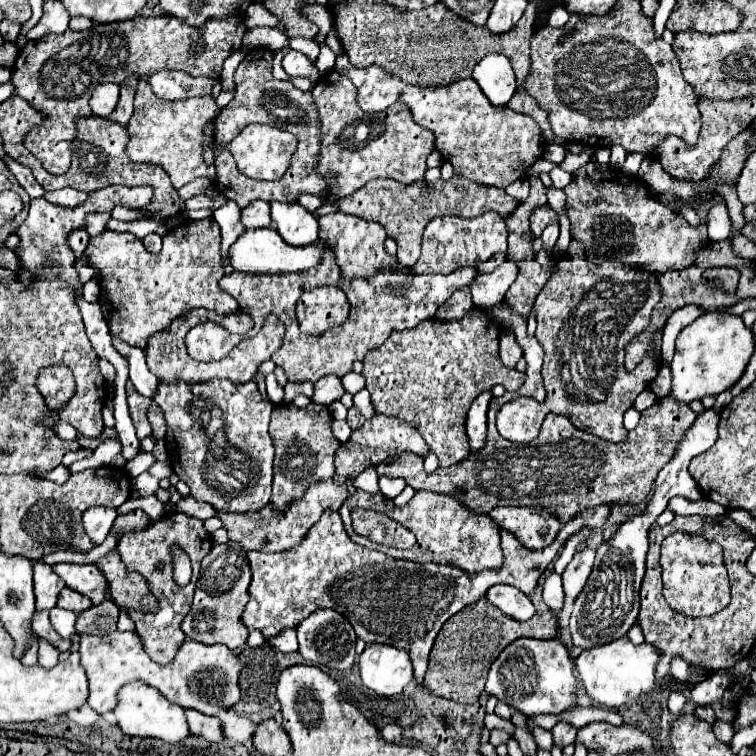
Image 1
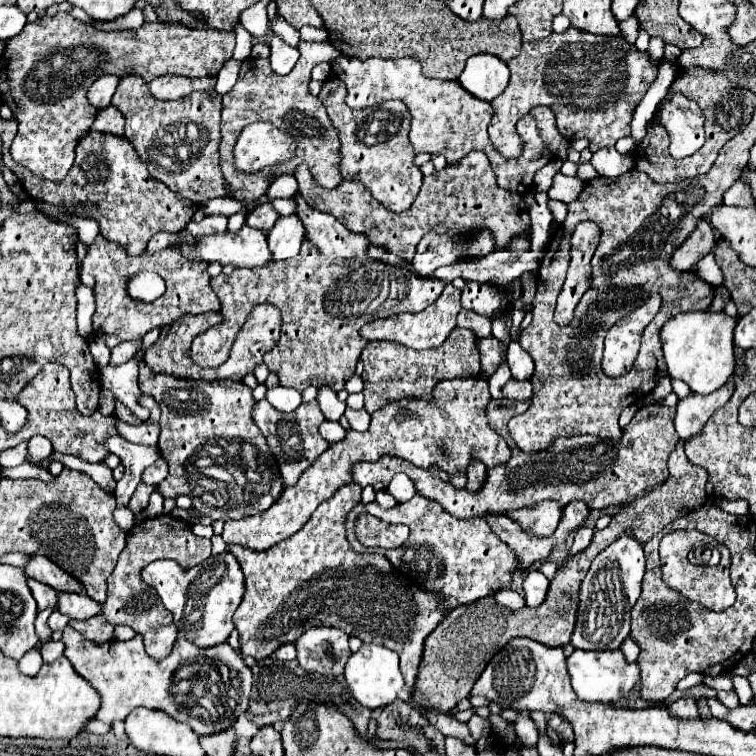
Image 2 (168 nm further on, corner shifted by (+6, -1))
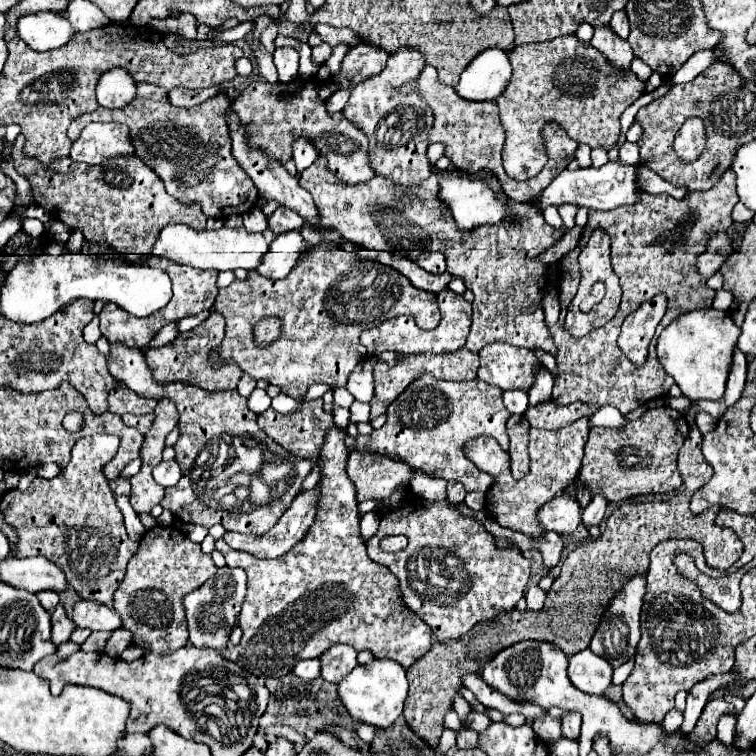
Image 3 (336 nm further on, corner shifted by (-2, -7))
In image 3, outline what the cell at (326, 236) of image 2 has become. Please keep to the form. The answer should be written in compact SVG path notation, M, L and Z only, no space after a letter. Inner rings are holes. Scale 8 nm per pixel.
M229 108L229 112L227 112L227 124L229 124L229 136L231 136L231 152L233 152L233 156L239 160L239 166L241 166L241 168L251 176L251 180L255 182L259 194L261 194L265 200L277 200L281 206L287 206L287 208L299 212L307 224L311 224L311 226L315 226L315 228L323 228L323 226L319 224L317 208L315 208L309 192L305 192L305 190L299 186L297 178L291 176L291 174L285 170L283 164L277 164L277 160L273 160L271 156L265 156L265 152L257 152L257 148L253 150L253 148L249 148L249 144L245 144L245 136L247 136L245 126L241 124L241 120L237 120L237 114L235 114L231 108Z

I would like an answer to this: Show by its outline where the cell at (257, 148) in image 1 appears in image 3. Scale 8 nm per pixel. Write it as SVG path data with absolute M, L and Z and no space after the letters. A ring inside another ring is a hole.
M137 84L135 100L121 110L99 108L93 114L79 116L69 126L69 138L77 140L89 122L121 122L129 126L135 156L139 156L165 184L167 194L181 204L201 204L207 218L225 220L233 214L249 212L259 198L253 180L237 164L231 154L231 142L225 124L227 96L217 94L195 108L177 108L169 104L167 90L155 84ZM209 122L211 122L211 148L209 148ZM215 162L215 172L213 172ZM215 174L215 180L213 180Z

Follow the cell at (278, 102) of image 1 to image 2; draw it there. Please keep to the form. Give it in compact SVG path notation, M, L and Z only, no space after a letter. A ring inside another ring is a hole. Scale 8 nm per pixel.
M301 42L301 58L295 64L295 68L287 74L287 76L279 76L273 74L269 60L263 58L247 58L241 64L239 70L239 78L237 84L233 86L233 90L229 94L223 96L223 112L221 112L221 146L233 146L237 134L241 132L241 128L245 124L251 122L271 122L275 126L279 126L281 130L285 130L287 134L291 134L297 142L297 152L295 158L289 160L283 166L277 166L275 170L263 170L257 176L251 174L241 174L235 172L233 168L233 158L227 152L221 152L221 172L231 188L233 198L237 200L257 200L261 196L267 194L269 190L269 178L271 176L281 176L281 174L295 174L295 168L301 166L303 162L309 166L313 180L321 186L321 188L335 188L341 182L337 164L339 164L339 140L337 140L337 130L333 128L323 104L319 102L319 98L309 94L309 80L311 80L311 70L319 64L319 62L331 62L337 58L337 54L341 54L335 46L331 46L331 42Z

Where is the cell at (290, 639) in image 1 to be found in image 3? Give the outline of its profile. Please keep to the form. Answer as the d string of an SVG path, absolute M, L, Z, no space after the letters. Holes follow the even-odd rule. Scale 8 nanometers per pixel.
M301 660L295 670L293 670L295 676L299 676L301 680L305 682L313 682L317 678L321 678L321 660Z

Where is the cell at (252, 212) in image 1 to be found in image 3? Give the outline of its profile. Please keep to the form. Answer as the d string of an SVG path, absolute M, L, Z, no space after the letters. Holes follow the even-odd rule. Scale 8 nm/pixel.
M279 206L271 216L269 216L269 228L275 232L275 236L283 234L283 232L291 232L291 230L299 230L305 224L305 220L293 212L291 208Z

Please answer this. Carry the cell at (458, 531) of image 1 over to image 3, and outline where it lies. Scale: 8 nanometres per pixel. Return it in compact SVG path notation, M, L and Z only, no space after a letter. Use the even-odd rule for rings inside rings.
M417 498L411 506L389 512L381 518L379 530L373 540L366 543L367 554L387 566L399 580L401 600L407 604L411 612L415 612L421 620L425 620L439 642L459 640L463 634L467 634L475 624L493 620L499 612L509 612L513 606L521 600L525 594L525 586L529 580L529 560L515 548L499 550L493 544L493 536L485 530L485 526L471 516L463 516L459 510L455 510L445 500L429 502L423 498ZM403 534L407 536L409 544L401 552L383 552L379 550L379 540L385 536Z

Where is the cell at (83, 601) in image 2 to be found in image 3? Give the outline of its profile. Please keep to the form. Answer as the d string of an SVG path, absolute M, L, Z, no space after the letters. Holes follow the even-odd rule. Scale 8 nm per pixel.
M79 600L73 610L73 622L79 628L89 628L89 630L117 630L121 628L121 616L105 604L97 602L87 602Z

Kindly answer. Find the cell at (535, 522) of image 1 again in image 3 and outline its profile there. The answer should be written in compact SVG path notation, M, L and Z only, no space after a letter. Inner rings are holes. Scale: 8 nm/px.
M555 496L539 510L539 522L545 530L555 530L559 534L571 534L581 524L581 506L575 496Z

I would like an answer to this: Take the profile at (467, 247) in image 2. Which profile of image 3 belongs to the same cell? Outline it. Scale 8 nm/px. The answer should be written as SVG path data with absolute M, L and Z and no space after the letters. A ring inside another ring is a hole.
M423 252L415 262L431 274L443 274L445 272L445 256L441 252Z

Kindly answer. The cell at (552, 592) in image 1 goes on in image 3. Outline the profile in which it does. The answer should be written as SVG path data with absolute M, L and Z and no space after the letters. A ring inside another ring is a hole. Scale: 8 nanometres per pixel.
M529 586L525 592L525 600L527 600L527 610L539 610L545 602L545 592L539 586Z

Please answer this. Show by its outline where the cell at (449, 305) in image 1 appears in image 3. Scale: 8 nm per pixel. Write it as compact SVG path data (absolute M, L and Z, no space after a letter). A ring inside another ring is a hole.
M447 288L437 294L437 300L441 310L441 324L435 330L419 330L411 315L397 316L361 334L361 344L367 348L367 354L379 356L385 350L397 350L403 354L421 354L421 352L443 354L465 346L465 340L469 336L469 326L471 326L471 304Z

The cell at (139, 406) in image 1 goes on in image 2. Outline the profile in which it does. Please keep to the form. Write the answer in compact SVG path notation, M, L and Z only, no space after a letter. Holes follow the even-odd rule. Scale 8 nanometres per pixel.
M115 402L115 414L117 414L121 420L125 420L127 424L141 424L141 420L139 420L125 404L121 404L121 402Z

